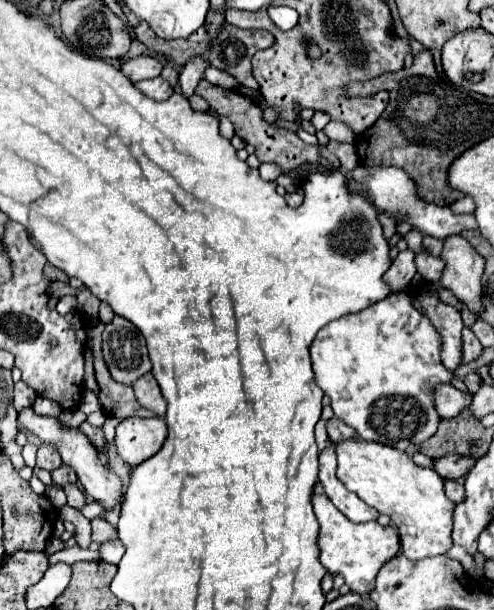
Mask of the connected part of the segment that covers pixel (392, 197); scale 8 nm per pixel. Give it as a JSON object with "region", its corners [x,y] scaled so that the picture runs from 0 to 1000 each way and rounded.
{"region":[[[719,272],[711,279],[711,292],[723,302],[723,308],[743,318],[743,325],[751,328],[751,334],[767,348],[779,348],[791,357],[808,357],[808,361],[824,364],[836,377],[852,380],[856,387],[877,387],[877,390],[897,393],[913,384],[929,384],[937,377],[966,374],[957,351],[953,354],[921,354],[917,348],[909,348],[909,338],[881,338],[881,334],[864,334],[860,328],[852,328],[848,318],[840,315],[840,298],[832,295],[832,289],[824,289],[824,282],[816,275],[804,275],[804,272]]]}

